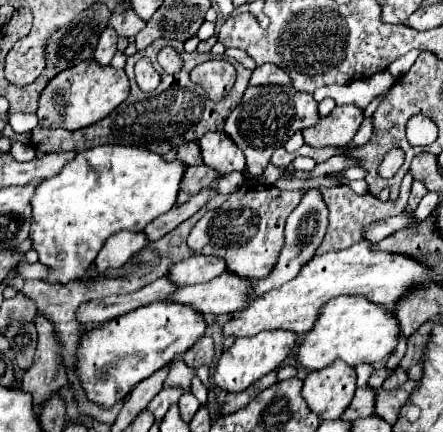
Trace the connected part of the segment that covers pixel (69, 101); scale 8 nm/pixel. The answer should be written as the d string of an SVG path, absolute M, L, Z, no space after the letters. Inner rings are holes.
M82 61L62 73L58 73L40 95L38 121L48 129L68 129L76 131L86 125L92 125L106 115L110 115L130 93L128 77L122 69L100 67L96 61Z

